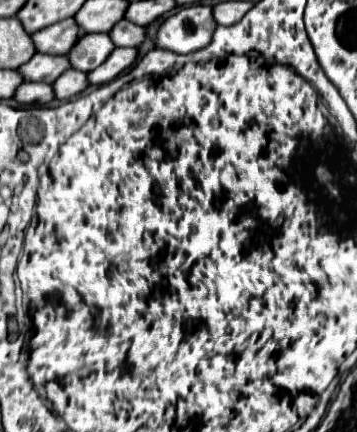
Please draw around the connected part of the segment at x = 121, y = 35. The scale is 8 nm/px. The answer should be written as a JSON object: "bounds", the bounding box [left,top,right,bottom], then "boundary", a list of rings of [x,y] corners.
{"bounds":[109,20,147,46],"boundary":[[[123,20],[121,24],[115,24],[109,36],[113,36],[113,42],[117,42],[117,46],[141,46],[147,40],[147,30],[129,20]]]}

